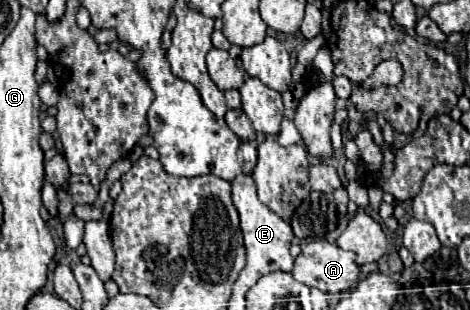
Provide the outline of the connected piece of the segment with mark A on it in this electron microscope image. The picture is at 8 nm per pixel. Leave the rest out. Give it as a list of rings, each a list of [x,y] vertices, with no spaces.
[[[323,237],[312,238],[308,242],[302,247],[302,253],[294,259],[292,275],[296,281],[326,293],[340,293],[340,291],[346,291],[358,279],[360,267],[354,263],[352,253],[340,249],[338,245],[332,245]]]

